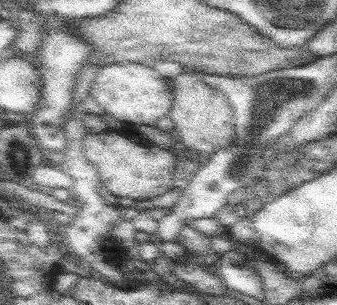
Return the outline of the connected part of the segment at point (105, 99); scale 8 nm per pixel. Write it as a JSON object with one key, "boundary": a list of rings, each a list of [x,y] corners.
{"boundary":[[[114,63],[102,66],[98,70],[90,94],[113,119],[132,124],[154,125],[159,119],[169,116],[171,112],[175,95],[167,80],[148,65]]]}

